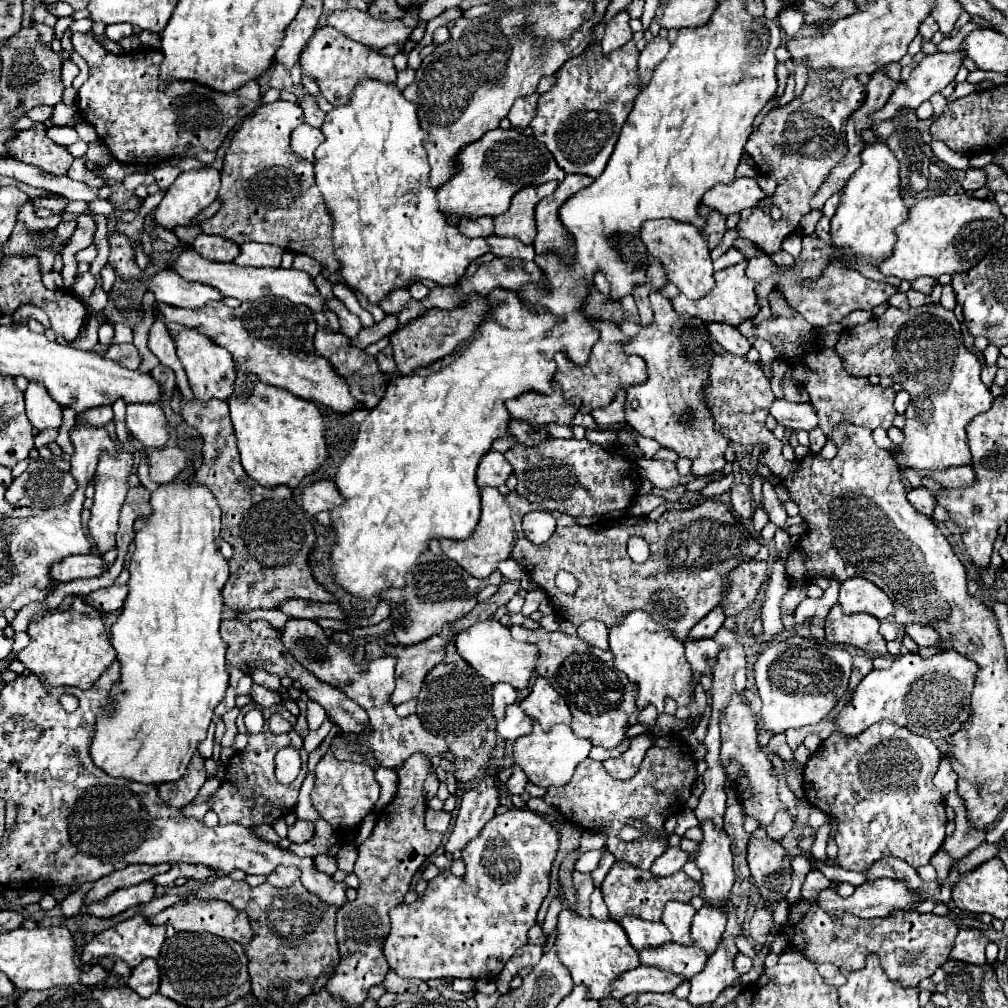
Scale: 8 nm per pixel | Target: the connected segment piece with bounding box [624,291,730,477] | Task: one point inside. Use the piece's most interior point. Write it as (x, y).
(669, 406)

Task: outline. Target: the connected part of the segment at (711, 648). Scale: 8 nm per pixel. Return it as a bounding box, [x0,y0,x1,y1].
[684,637,720,675]

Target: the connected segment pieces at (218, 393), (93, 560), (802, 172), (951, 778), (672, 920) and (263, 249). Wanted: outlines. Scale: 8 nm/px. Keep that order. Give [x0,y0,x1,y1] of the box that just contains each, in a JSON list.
[[166,323,236,401],[52,555,108,581],[737,71,864,255],[934,759,956,797],[662,901,696,945],[234,243,284,267]]

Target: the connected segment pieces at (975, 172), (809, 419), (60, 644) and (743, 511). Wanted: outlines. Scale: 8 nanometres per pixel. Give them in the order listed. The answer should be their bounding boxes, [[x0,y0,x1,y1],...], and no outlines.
[[962,169,986,191],[768,399,818,431],[16,597,116,689],[730,483,752,519]]

